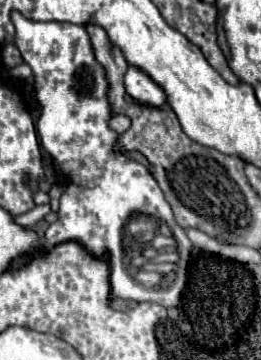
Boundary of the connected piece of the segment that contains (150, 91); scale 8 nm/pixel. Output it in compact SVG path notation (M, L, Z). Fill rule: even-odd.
M133 65L125 73L125 93L143 105L161 107L165 103L163 89Z

